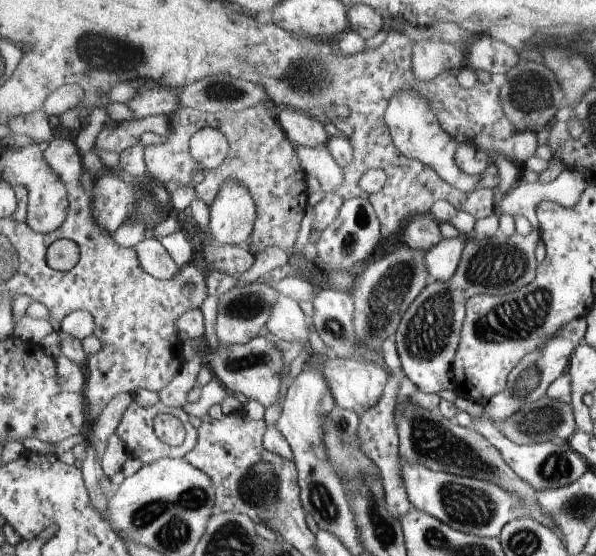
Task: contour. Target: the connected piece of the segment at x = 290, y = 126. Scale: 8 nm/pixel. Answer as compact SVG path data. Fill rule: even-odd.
M287 107L279 113L277 120L296 147L319 147L329 142L324 124L302 111Z

